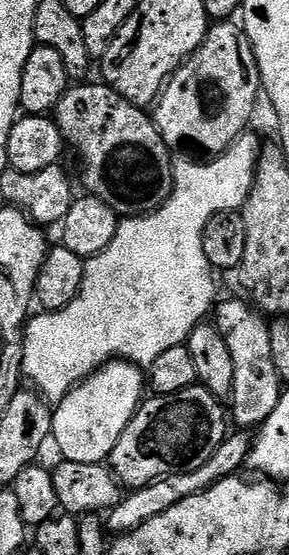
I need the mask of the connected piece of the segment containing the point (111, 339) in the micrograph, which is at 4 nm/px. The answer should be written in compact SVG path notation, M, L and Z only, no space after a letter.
M246 132L236 138L225 153L212 160L192 162L189 156L174 157L173 191L167 201L150 214L122 219L118 223L111 244L103 252L86 259L83 284L67 308L41 312L38 318L33 316L26 321L21 368L24 377L33 381L30 382L32 389L56 404L109 361L124 360L148 368L160 353L188 341L191 332L210 315L218 301L216 288L209 286L211 267L203 252L203 228L207 228L211 216L228 210L240 211L244 206L253 187L261 148L262 143L257 142L253 132Z

